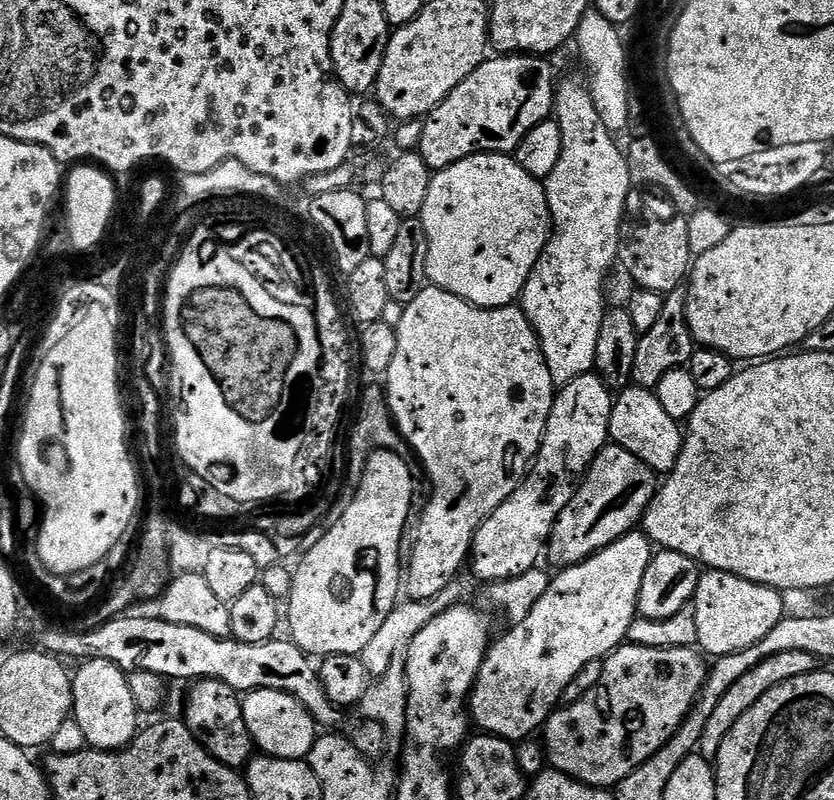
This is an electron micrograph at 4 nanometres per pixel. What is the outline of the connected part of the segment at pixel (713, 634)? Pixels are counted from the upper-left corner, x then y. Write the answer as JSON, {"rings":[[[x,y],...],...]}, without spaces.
{"rings":[[[701,571],[698,590],[690,605],[694,618],[698,618],[696,644],[699,651],[715,658],[746,650],[746,646],[754,646],[754,642],[762,642],[762,638],[766,638],[766,634],[770,634],[770,630],[774,630],[786,615],[783,599],[785,597],[778,588],[755,584],[729,572]]]}

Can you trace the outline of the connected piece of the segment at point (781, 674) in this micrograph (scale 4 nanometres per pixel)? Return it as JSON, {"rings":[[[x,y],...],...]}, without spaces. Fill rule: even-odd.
{"rings":[[[786,650],[783,654],[770,654],[770,658],[762,658],[762,662],[758,662],[758,666],[750,666],[750,670],[746,670],[746,674],[742,674],[742,678],[738,678],[738,682],[734,682],[734,686],[730,686],[730,690],[726,690],[726,695],[719,700],[714,714],[710,714],[710,719],[702,730],[699,755],[705,758],[716,757],[726,734],[730,734],[730,730],[734,730],[734,722],[738,722],[738,718],[742,718],[742,714],[746,714],[746,710],[750,710],[750,706],[754,706],[754,702],[760,701],[762,694],[770,694],[770,690],[774,686],[778,686],[782,682],[790,682],[790,678],[798,678],[802,674],[815,672],[817,668],[816,657],[806,654],[802,650]]]}

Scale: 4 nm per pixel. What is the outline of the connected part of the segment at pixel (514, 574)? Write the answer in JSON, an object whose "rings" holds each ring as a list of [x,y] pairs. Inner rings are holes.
{"rings":[[[595,371],[574,378],[557,391],[540,452],[528,475],[518,490],[487,516],[472,540],[470,568],[472,564],[472,572],[478,579],[495,582],[518,578],[518,574],[526,574],[526,570],[541,563],[562,510],[574,498],[594,458],[609,443],[613,399],[608,385]]]}

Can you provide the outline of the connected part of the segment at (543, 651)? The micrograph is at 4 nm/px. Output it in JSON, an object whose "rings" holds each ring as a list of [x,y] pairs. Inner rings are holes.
{"rings":[[[633,530],[618,538],[618,542],[598,550],[598,554],[569,568],[559,569],[556,576],[549,579],[546,594],[534,602],[534,610],[530,610],[520,624],[511,625],[507,629],[509,632],[489,647],[488,656],[482,662],[476,684],[472,687],[471,723],[475,727],[477,724],[481,733],[513,742],[523,742],[539,733],[563,701],[566,686],[574,682],[574,674],[590,662],[611,656],[627,641],[630,626],[638,618],[638,590],[642,590],[642,577],[653,555],[652,541],[643,531]]]}

